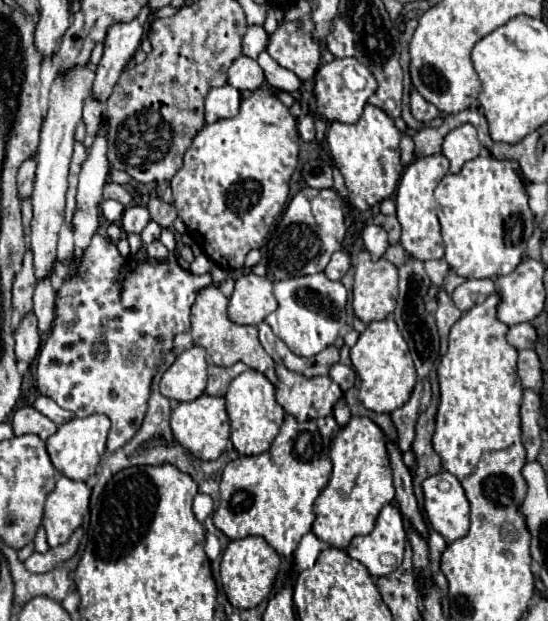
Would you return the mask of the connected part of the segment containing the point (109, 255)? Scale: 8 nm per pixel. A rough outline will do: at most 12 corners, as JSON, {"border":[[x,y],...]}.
{"border":[[94,234],[56,292],[40,392],[142,426],[210,274]]}

